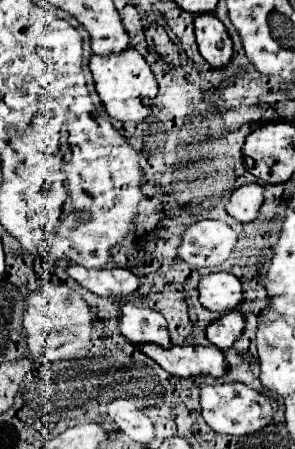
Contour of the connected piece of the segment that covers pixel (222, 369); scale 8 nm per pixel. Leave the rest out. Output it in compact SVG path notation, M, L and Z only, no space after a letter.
M155 344L139 346L147 356L151 356L163 370L177 378L211 376L221 378L227 374L229 364L225 354L215 346L171 346L161 348Z

